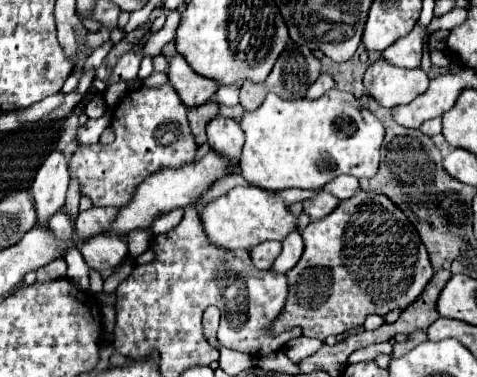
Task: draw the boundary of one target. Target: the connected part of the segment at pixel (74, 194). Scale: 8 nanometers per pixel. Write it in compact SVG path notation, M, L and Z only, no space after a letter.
M72 179L70 187L68 187L68 195L66 195L66 209L68 209L68 213L70 213L72 219L78 217L78 201L80 201L78 183L76 183L76 179Z

